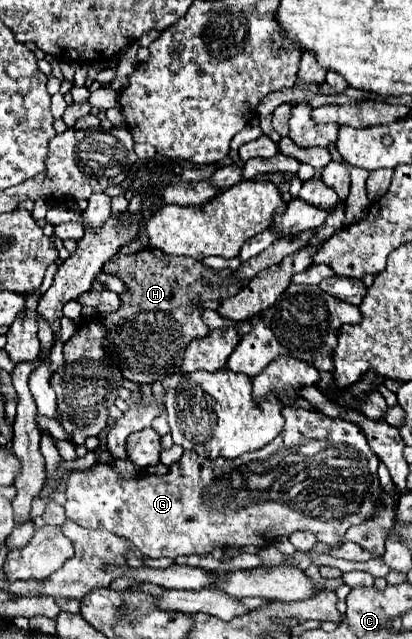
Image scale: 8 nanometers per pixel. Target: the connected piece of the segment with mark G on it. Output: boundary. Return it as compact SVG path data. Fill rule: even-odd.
M283 407L281 409L283 417L285 417L285 427L281 431L281 435L277 435L267 447L251 453L251 455L243 455L239 459L209 459L207 455L197 455L195 451L185 451L183 457L173 463L169 467L169 473L163 475L163 477L157 477L157 475L143 475L143 477L135 477L135 479L125 479L123 475L117 473L115 467L111 465L105 465L105 463L97 463L95 467L87 469L87 471L73 471L69 475L69 481L67 481L67 489L65 489L65 495L67 495L67 503L65 503L65 513L71 521L79 523L81 527L85 529L109 529L113 531L115 535L119 537L125 537L129 539L145 557L179 557L179 555L207 555L211 553L213 549L217 547L245 547L245 545L253 545L253 547L267 547L271 545L275 539L279 537L285 537L285 535L291 535L295 531L311 531L321 543L327 543L327 545L337 545L339 539L345 535L345 531L351 527L351 525L357 525L361 523L363 519L367 519L371 515L371 511L375 509L377 501L381 499L381 485L379 485L379 479L377 479L377 465L379 465L379 457L371 451L363 431L355 425L355 423L349 423L349 421L343 421L343 419L331 419L331 417L325 417L323 413L319 411L307 411L307 409L299 409L299 407ZM309 441L317 441L317 449L309 455L303 453L303 445L307 445Z

